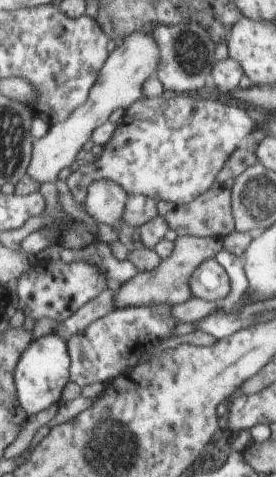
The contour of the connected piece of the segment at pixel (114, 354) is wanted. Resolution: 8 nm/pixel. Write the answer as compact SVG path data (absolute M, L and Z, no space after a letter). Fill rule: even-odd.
M154 303L141 307L120 307L95 320L82 332L69 338L69 351L73 358L71 381L84 387L95 382L107 383L139 364L150 348L174 335L178 325L173 315L174 305Z

